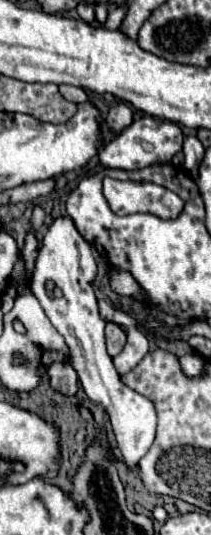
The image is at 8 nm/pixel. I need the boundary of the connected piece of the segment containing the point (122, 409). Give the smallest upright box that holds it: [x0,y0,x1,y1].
[31,218,157,470]

